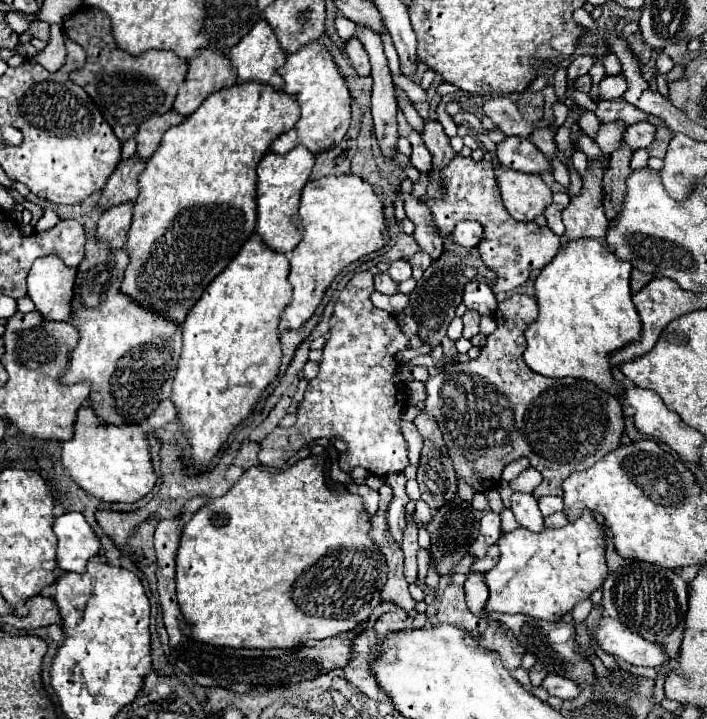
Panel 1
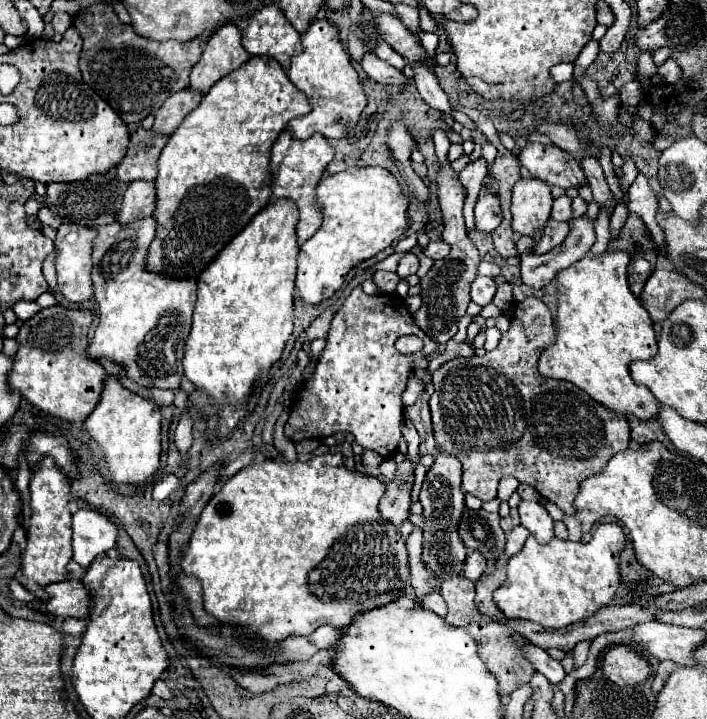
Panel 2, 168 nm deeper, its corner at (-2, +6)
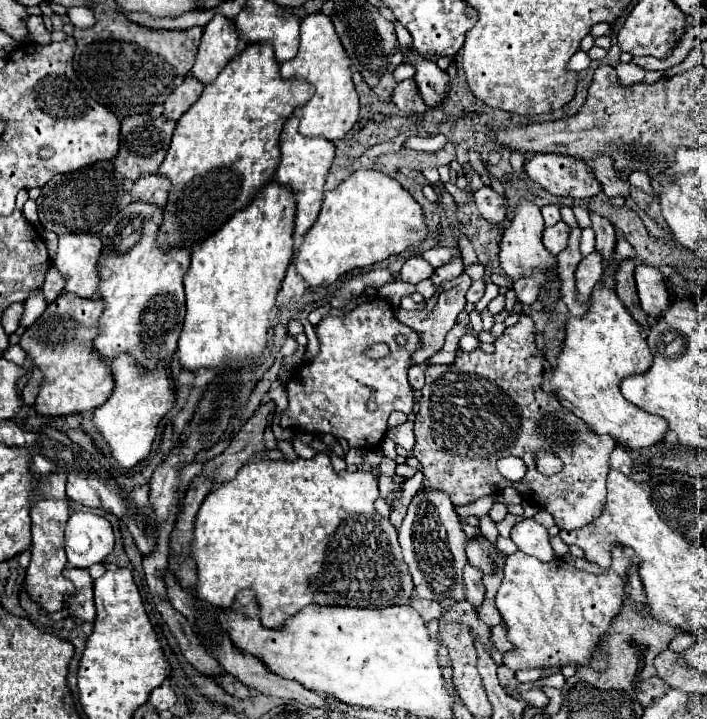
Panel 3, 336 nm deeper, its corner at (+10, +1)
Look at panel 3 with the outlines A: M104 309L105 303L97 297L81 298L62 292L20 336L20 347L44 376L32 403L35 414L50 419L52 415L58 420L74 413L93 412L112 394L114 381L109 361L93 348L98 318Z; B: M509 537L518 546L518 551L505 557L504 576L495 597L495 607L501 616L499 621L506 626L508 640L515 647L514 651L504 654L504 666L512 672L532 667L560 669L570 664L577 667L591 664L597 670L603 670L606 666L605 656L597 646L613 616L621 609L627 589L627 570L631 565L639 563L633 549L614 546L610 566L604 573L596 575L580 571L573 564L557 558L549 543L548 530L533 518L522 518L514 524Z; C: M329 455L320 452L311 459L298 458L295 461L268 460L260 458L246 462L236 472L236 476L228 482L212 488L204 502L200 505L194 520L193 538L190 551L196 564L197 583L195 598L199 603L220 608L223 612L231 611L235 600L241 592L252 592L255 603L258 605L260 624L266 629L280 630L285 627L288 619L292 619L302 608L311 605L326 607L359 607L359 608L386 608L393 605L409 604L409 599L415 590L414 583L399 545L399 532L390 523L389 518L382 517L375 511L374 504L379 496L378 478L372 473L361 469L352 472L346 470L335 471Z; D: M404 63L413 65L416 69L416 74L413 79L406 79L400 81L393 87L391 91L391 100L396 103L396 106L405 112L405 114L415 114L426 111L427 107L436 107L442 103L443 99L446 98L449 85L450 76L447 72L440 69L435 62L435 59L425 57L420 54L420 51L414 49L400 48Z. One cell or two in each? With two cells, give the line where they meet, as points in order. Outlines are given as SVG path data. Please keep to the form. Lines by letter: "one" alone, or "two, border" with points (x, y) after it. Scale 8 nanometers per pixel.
A: one
B: two, border (518, 550), (545, 561), (555, 557)
C: one
D: two, border (414, 78), (420, 97), (427, 106)

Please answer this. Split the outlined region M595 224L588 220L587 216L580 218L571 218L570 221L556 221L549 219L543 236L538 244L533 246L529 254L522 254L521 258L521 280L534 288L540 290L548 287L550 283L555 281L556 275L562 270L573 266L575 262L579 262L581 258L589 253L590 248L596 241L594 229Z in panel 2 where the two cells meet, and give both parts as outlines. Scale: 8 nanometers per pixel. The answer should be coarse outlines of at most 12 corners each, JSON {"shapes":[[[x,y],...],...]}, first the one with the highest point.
{"shapes":[[[571,218],[568,236],[541,255],[519,256],[521,280],[534,290],[589,253],[595,224]],[[549,219],[531,252],[541,255],[560,246],[570,231],[569,221]]]}

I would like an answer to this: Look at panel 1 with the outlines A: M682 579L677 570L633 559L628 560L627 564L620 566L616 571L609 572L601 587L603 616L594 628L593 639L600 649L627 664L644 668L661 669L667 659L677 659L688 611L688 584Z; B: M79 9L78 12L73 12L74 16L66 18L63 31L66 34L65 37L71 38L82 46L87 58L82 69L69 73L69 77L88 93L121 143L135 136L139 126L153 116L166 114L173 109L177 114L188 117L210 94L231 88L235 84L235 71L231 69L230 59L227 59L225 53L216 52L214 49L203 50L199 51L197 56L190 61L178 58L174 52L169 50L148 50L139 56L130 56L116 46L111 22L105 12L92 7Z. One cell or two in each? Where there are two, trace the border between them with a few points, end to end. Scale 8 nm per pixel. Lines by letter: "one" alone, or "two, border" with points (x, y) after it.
A: two, border (603, 615), (605, 614), (621, 621), (636, 634), (650, 642), (656, 643), (667, 658)
B: two, border (188, 61), (184, 79), (171, 104), (172, 108)

